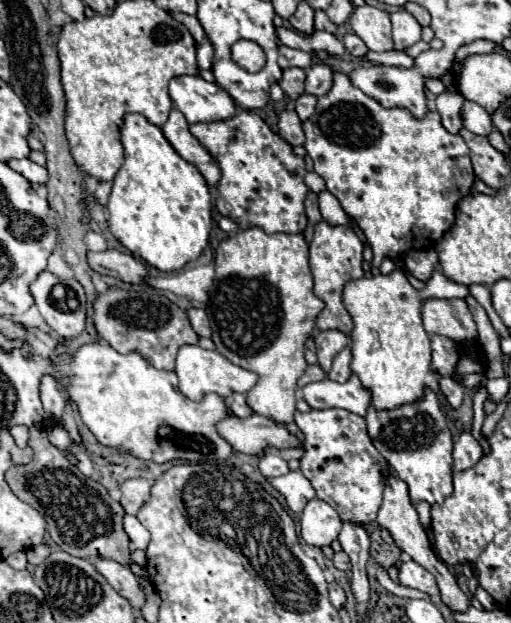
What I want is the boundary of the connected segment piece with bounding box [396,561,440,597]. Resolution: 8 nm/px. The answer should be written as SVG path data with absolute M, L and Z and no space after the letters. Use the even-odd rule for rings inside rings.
M400 561L396 563L398 565L398 579L404 587L412 587L412 589L418 589L418 591L424 591L432 597L438 597L440 591L436 587L436 579L432 579L432 573L424 571L424 567L420 567L418 563L412 563L412 561Z

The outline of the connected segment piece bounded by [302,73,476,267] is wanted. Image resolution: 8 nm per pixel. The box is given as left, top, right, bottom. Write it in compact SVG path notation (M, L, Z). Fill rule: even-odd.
M336 73L336 75L334 75L334 85L332 85L332 89L330 89L326 95L318 97L316 113L314 113L308 121L304 121L302 127L304 127L304 133L306 133L306 143L304 143L304 147L306 147L306 153L310 155L310 159L314 161L314 171L316 171L318 175L322 175L322 179L326 181L326 189L340 201L342 209L344 209L344 211L358 223L358 227L362 229L362 233L364 233L364 237L366 237L366 241L368 241L368 245L372 247L372 253L374 253L374 261L372 261L374 267L380 267L382 259L386 259L386 257L392 257L392 259L394 259L394 257L400 257L402 253L406 253L406 251L410 251L410 249L430 247L430 245L428 245L428 237L430 237L430 235L426 235L426 233L434 233L434 237L440 239L440 237L452 227L452 223L454 223L454 219L456 219L456 215L454 215L456 203L458 203L464 195L474 193L476 175L474 175L472 163L470 163L470 149L468 149L468 145L464 143L464 139L462 139L460 135L454 135L454 133L450 133L450 131L444 129L444 125L440 123L438 111L428 111L422 119L418 119L418 117L414 117L408 109L402 109L402 107L386 109L386 107L382 107L378 101L374 101L372 97L364 95L360 89L352 87L348 75L344 75L344 73Z

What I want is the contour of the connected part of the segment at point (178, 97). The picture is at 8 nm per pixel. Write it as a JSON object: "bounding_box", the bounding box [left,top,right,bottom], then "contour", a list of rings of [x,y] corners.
{"bounding_box":[170,75,236,123],"contour":[[[180,75],[170,79],[170,97],[174,107],[184,113],[188,123],[222,121],[236,113],[232,97],[198,75]]]}

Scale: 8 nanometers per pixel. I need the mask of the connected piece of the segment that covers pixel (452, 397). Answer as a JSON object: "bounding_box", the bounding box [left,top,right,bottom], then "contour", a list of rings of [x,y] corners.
{"bounding_box":[440,377,464,409],"contour":[[[442,377],[442,379],[440,379],[440,389],[444,391],[448,403],[450,403],[454,409],[458,409],[458,407],[462,405],[464,389],[462,389],[462,387],[452,379],[452,377]]]}

